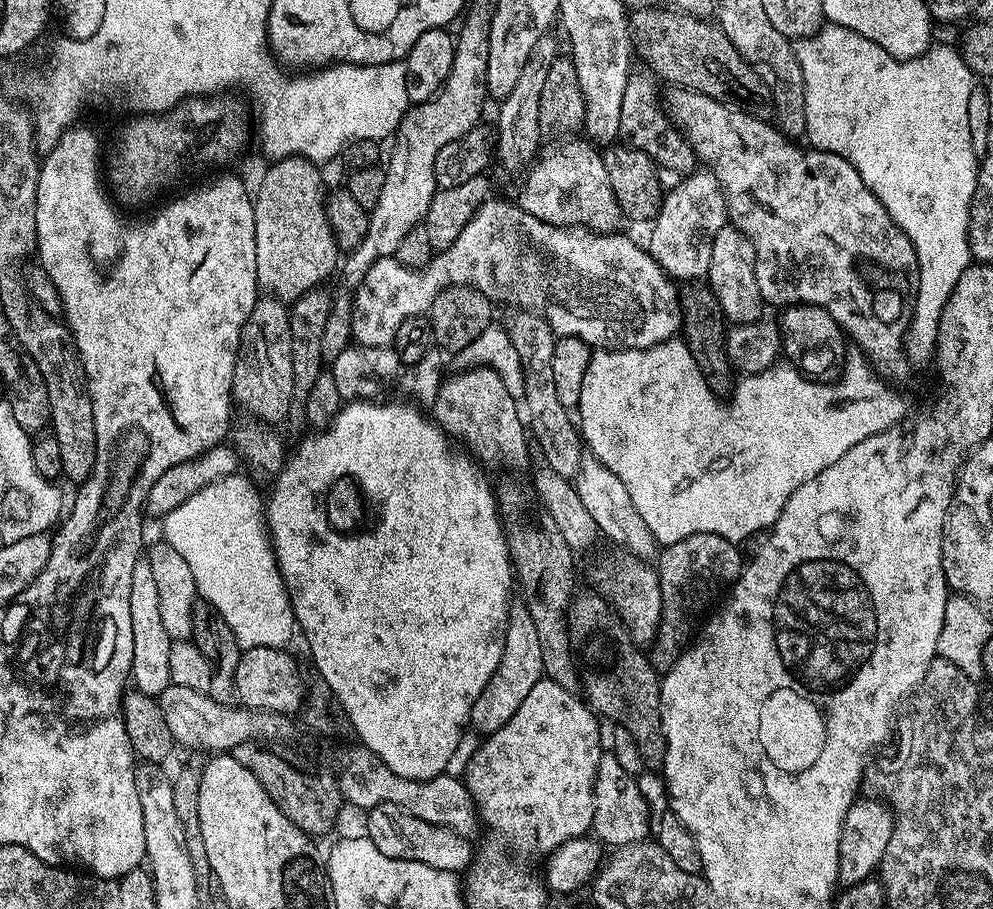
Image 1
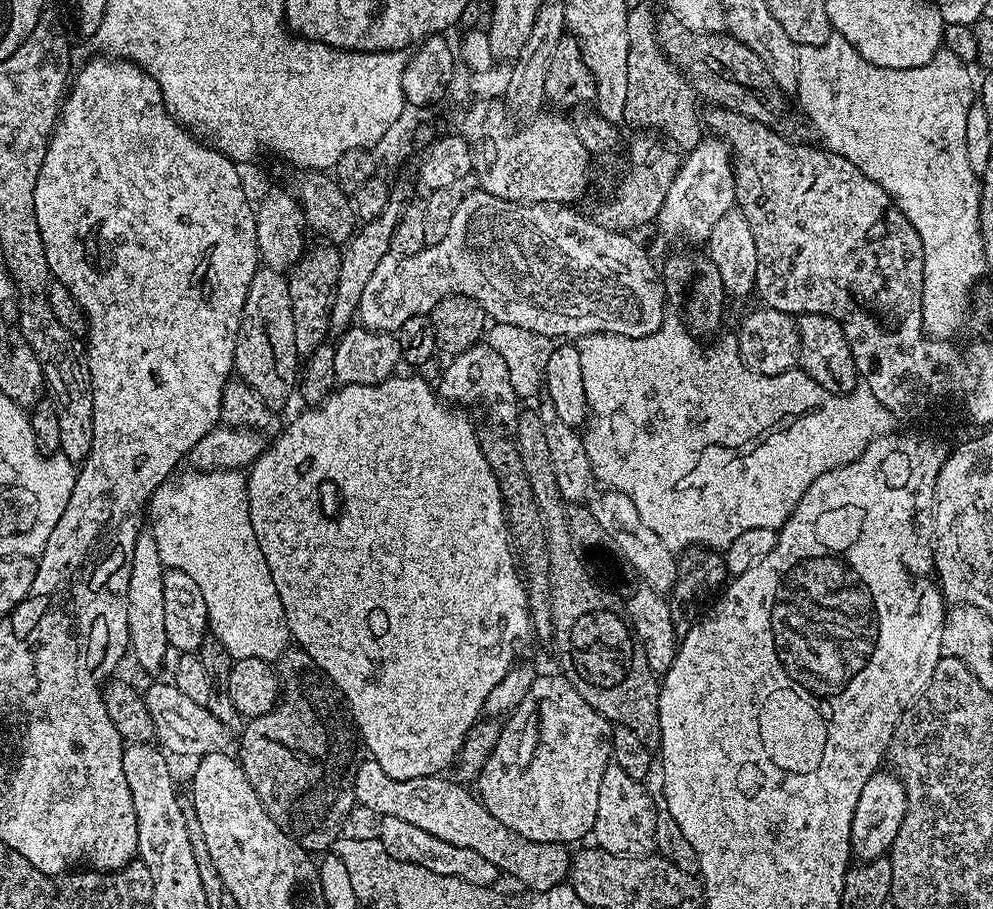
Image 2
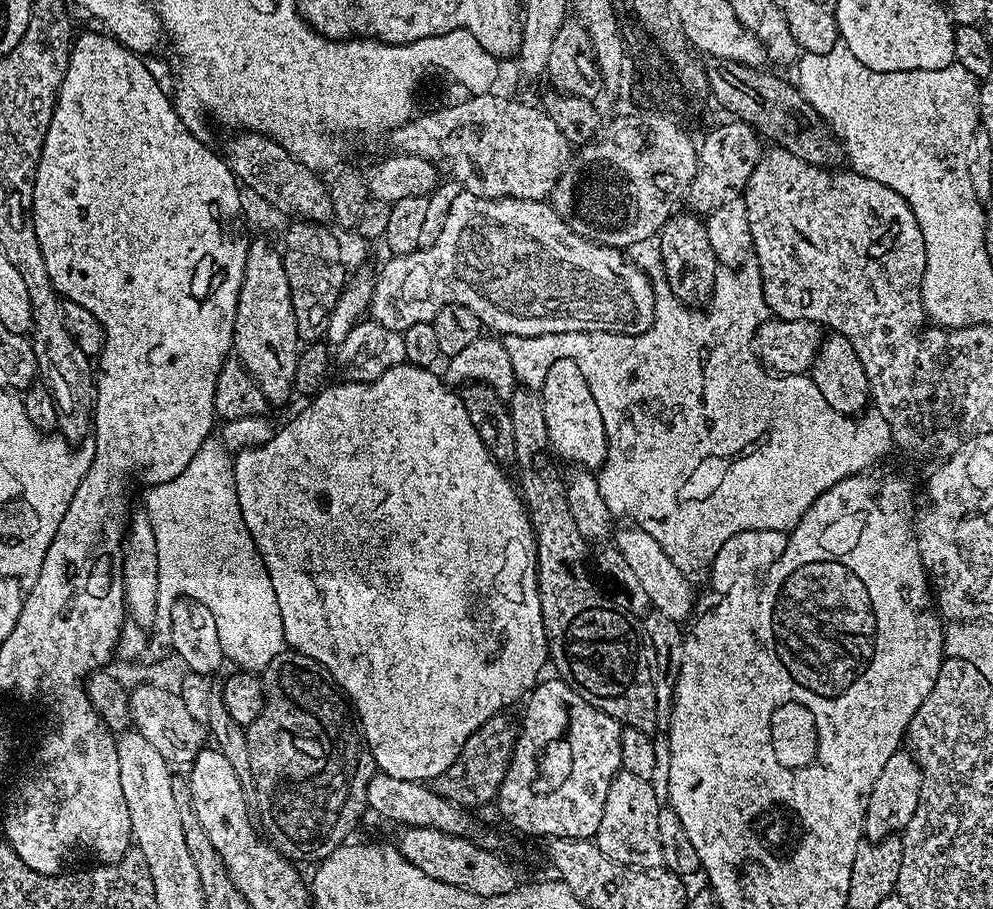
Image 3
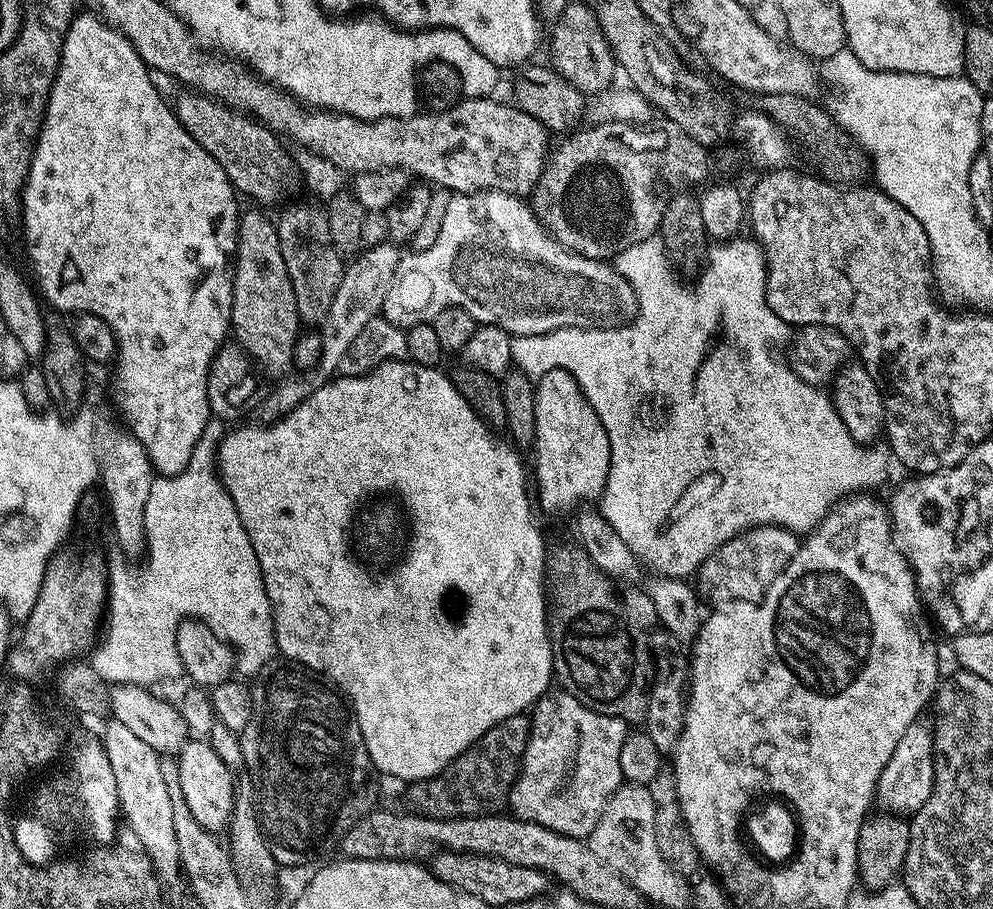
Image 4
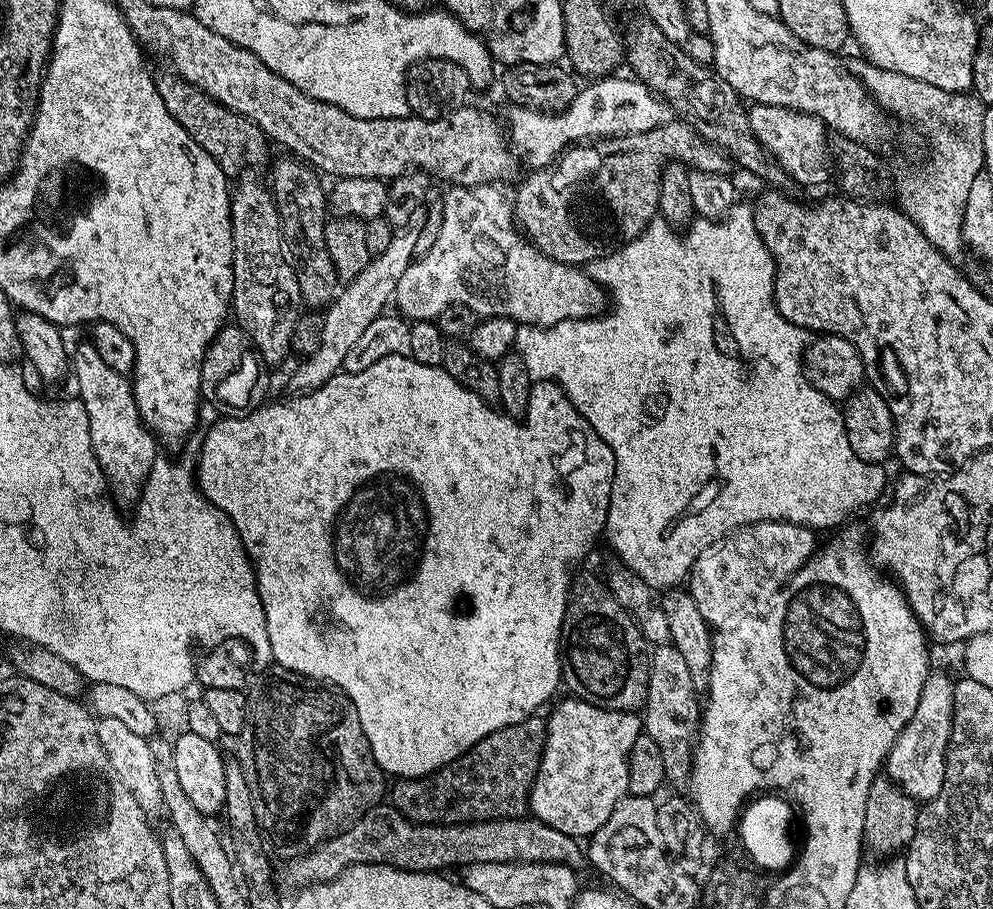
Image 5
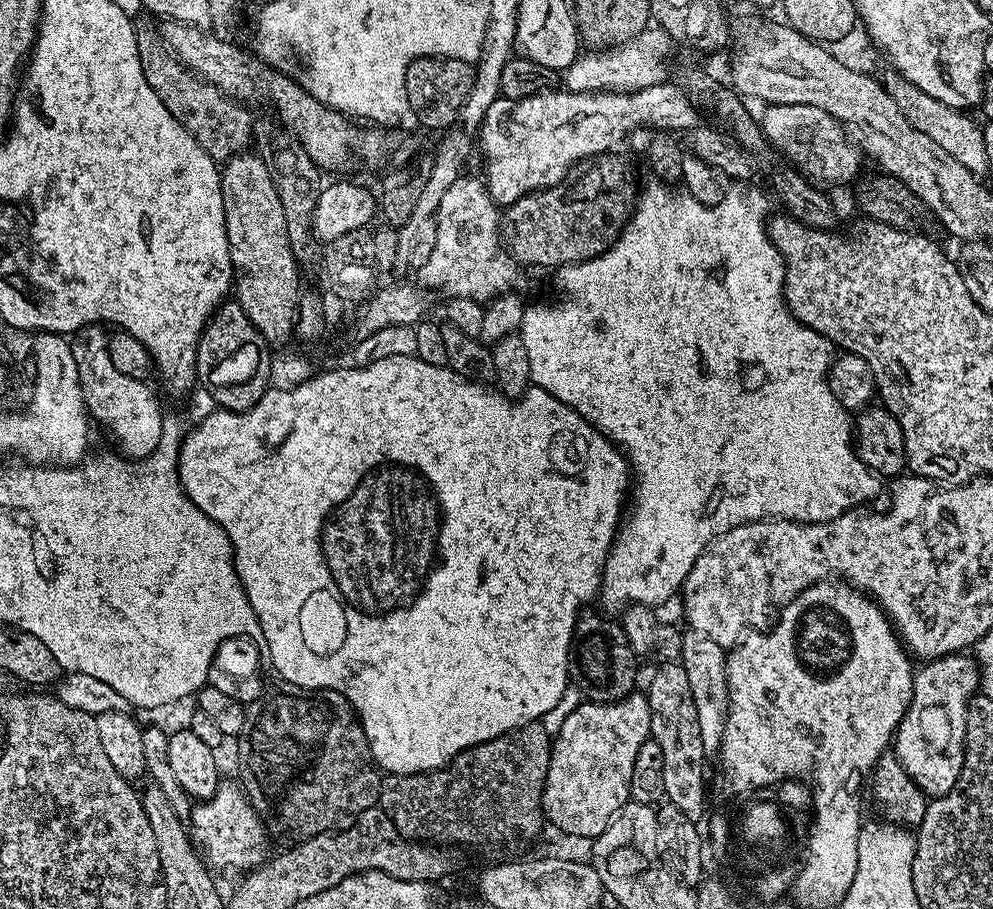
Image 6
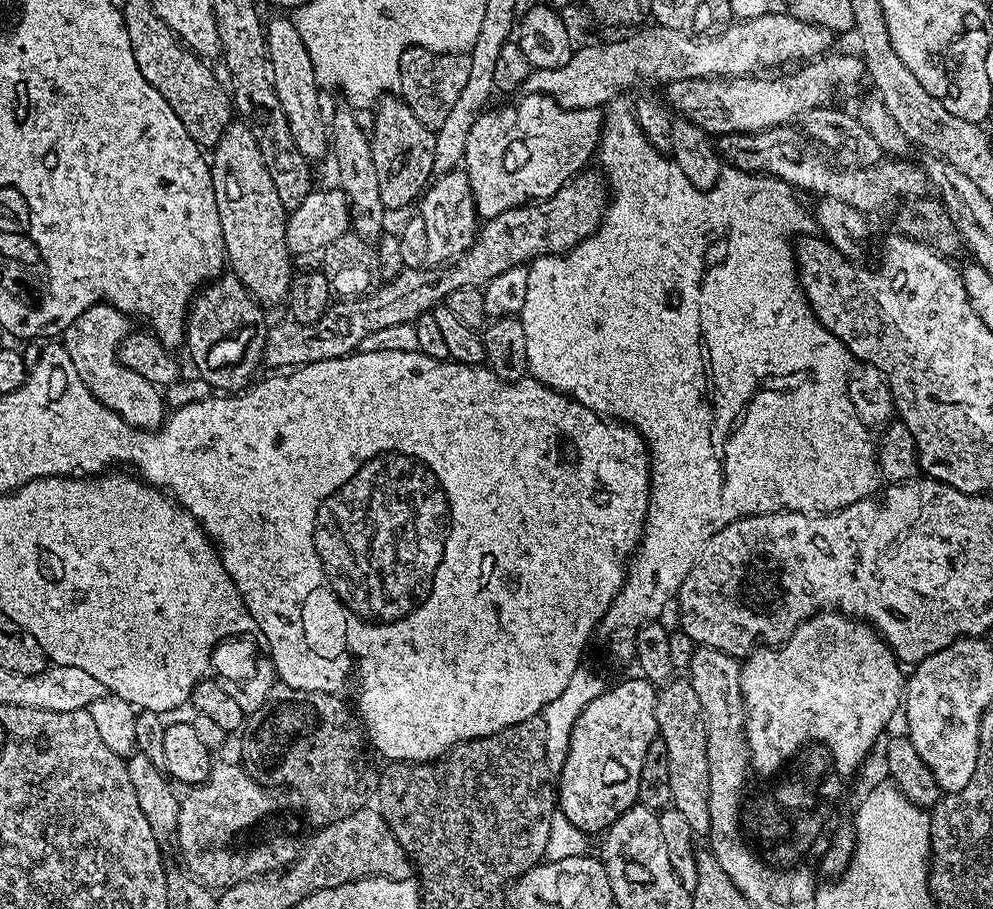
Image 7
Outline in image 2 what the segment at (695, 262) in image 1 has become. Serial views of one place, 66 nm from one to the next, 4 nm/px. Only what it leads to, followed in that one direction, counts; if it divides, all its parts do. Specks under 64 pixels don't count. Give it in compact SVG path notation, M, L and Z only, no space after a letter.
M704 138L696 149L689 151L679 165L673 184L654 224L672 236L689 236L707 242L718 218L733 208L736 202L736 173L731 151L723 139Z

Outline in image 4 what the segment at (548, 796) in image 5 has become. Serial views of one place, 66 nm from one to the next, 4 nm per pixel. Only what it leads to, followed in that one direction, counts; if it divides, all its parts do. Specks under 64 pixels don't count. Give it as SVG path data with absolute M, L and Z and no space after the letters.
M552 690L541 696L531 709L530 719L532 733L528 735L520 774L512 788L511 815L538 826L546 826L546 830L554 830L563 836L587 838L594 826L598 826L602 810L606 810L606 802L621 786L618 754L622 754L622 742L629 734L629 725L622 718L590 710L578 702L578 698L563 690Z

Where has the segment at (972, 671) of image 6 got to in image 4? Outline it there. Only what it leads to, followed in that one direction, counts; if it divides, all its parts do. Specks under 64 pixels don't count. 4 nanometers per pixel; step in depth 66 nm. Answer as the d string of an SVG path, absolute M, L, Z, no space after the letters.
M917 722L902 734L890 762L882 770L876 787L876 800L885 813L915 814L930 798L936 781L936 750L934 747L934 728L931 723Z

